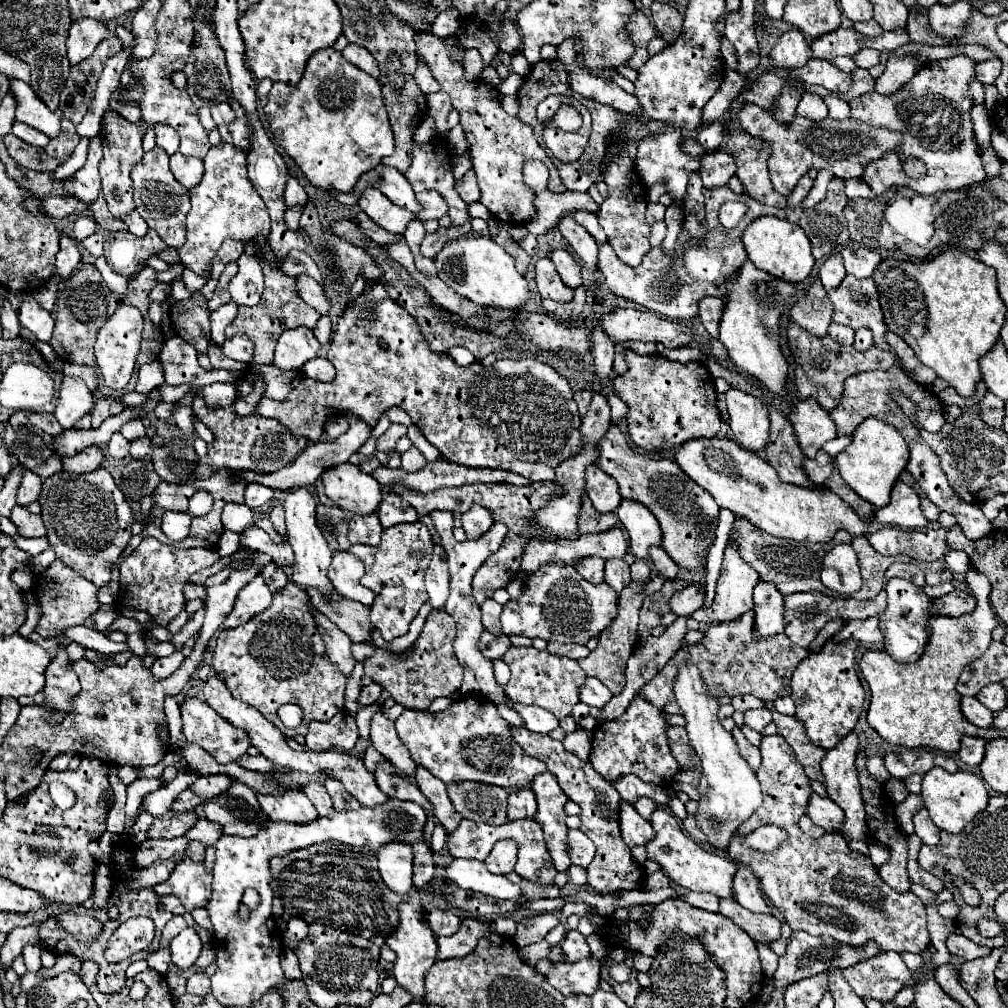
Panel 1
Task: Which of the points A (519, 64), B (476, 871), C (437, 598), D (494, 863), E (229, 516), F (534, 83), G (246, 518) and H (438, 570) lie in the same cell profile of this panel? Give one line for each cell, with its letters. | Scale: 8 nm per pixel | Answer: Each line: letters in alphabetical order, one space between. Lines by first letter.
A
B
C H
D
E G
F

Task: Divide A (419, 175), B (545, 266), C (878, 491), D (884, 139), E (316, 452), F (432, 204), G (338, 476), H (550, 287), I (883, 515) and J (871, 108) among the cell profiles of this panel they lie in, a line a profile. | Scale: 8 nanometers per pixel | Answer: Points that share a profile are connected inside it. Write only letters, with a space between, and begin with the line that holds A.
A
B H
C
D
E
F
G
I
J

